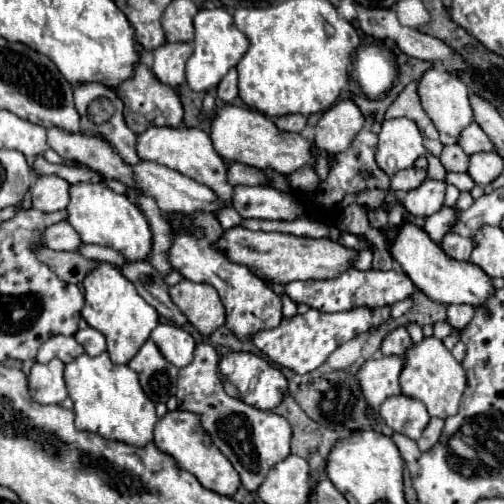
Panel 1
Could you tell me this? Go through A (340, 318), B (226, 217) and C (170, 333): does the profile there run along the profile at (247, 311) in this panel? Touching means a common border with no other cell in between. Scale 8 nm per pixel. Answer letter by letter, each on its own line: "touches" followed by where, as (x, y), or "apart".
A: touches (266, 329)
B: touches (219, 221)
C: apart

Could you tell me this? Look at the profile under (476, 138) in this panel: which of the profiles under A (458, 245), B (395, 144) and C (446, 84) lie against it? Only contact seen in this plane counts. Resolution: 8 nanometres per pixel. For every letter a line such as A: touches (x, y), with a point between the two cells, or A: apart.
A: apart
B: apart
C: touches (463, 129)

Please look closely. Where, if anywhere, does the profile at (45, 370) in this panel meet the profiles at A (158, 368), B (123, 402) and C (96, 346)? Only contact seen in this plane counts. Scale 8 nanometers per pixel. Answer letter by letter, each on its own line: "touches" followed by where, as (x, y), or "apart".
A: apart
B: touches (65, 382)
C: apart

